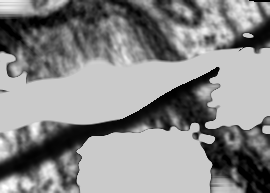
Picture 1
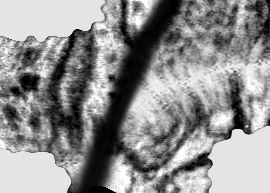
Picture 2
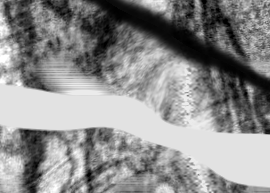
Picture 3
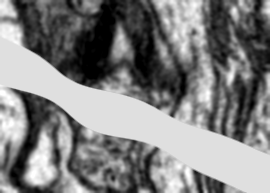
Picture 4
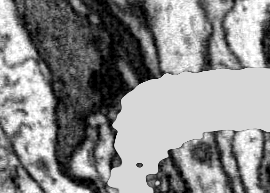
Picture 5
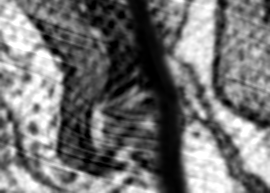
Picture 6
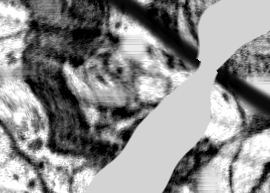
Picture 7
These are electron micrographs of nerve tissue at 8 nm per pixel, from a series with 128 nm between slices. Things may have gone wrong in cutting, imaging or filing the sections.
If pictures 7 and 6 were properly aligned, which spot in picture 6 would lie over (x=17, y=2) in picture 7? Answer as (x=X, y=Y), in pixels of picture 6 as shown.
(x=30, y=14)

